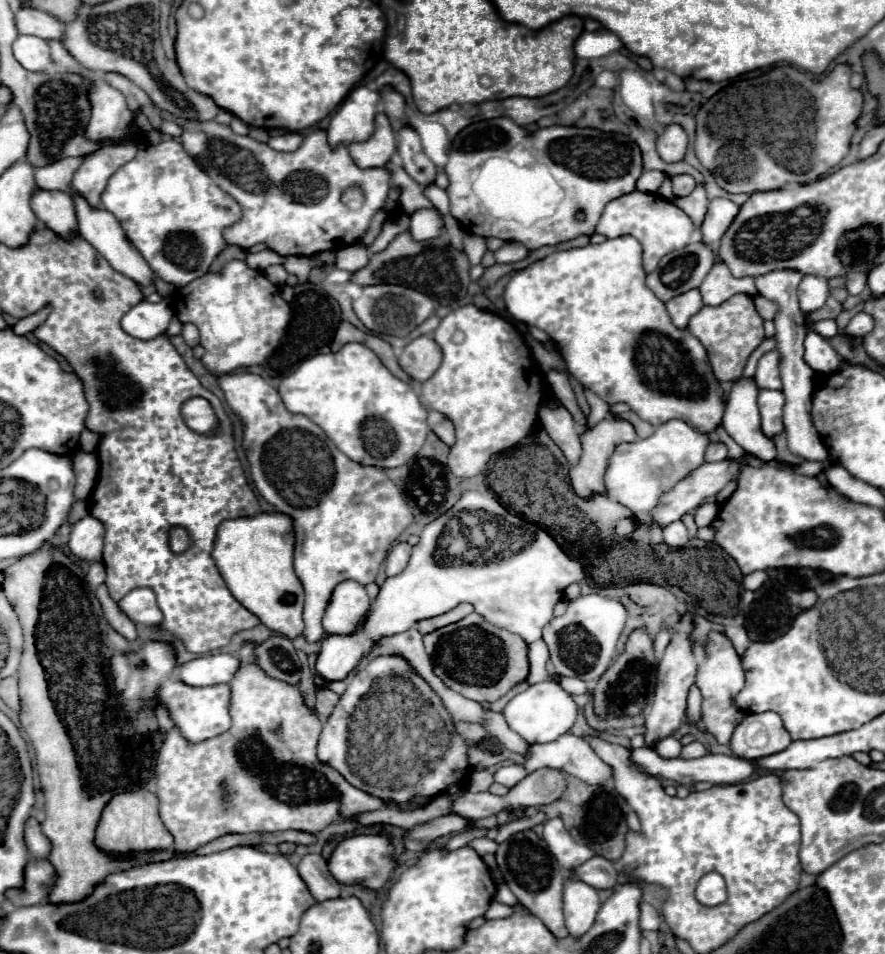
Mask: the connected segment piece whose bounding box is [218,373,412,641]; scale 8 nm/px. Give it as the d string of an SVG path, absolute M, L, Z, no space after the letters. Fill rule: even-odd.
M232 373L218 377L226 403L240 417L244 427L242 447L248 457L250 475L258 493L278 511L292 519L294 529L294 571L304 587L304 637L308 641L320 641L324 637L322 615L330 601L334 587L344 579L354 579L360 585L368 585L376 579L380 565L384 563L388 549L412 523L412 511L402 491L386 477L378 467L362 467L338 451L338 447L326 437L326 433L306 419L304 415L292 415L286 411L278 391L262 377L252 373Z

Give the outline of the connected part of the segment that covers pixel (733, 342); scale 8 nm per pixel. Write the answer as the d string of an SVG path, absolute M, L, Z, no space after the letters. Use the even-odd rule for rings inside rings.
M744 293L730 297L726 303L718 307L702 307L688 323L688 331L704 345L708 351L708 359L712 371L718 381L736 381L742 377L744 365L750 353L760 345L764 339L762 317L756 313L752 299Z

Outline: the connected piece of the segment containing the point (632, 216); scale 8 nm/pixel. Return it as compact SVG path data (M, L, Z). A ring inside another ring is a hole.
M632 191L628 195L622 195L610 201L596 225L596 233L604 237L618 237L626 233L634 235L644 247L644 271L646 273L652 273L664 255L686 247L694 237L694 229L696 227L692 219L682 209L678 209L676 205L672 205L670 201L662 199L656 193L640 193L640 191Z

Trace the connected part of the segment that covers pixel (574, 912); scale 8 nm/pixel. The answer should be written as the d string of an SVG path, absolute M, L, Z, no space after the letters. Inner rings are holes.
M568 879L564 887L564 917L570 937L582 937L592 927L598 911L598 891L582 881Z

